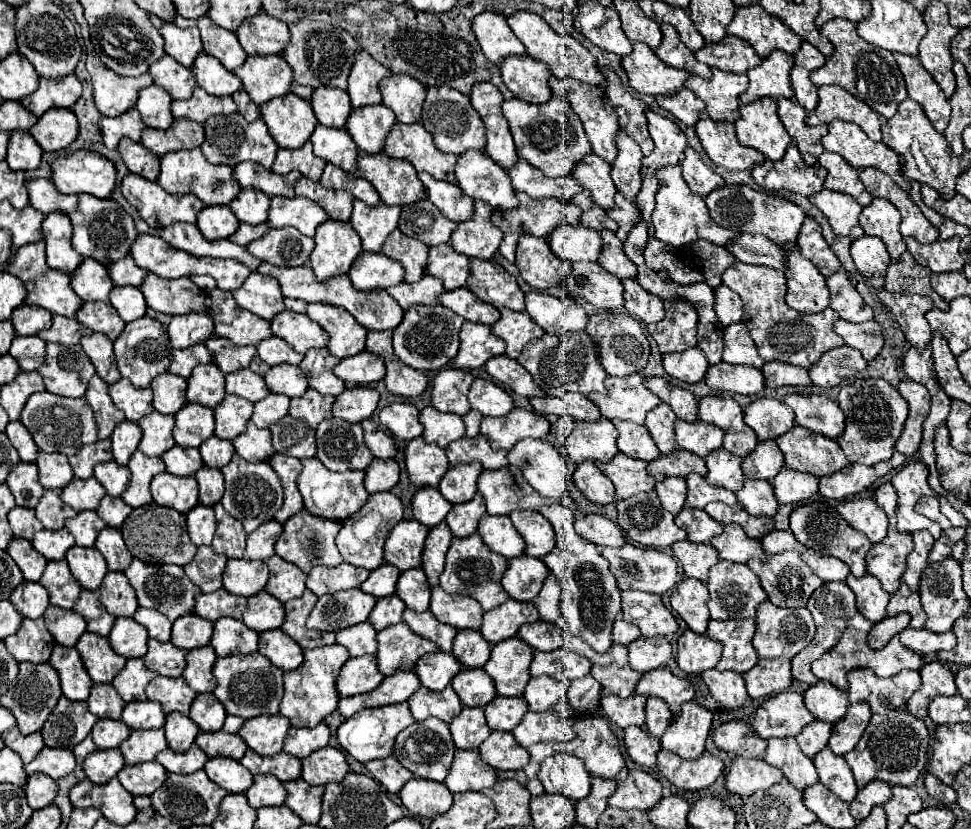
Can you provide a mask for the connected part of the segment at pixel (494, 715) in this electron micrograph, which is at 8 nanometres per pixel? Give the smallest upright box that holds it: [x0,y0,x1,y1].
[485,696,529,730]

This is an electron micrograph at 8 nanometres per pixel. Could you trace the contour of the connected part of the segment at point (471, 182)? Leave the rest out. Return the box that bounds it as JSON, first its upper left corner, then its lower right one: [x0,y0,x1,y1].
[455,150,517,210]

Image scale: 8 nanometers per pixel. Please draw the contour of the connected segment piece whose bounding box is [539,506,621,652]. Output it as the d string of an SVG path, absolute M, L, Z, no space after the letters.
M545 506L539 512L547 516L557 530L557 544L549 554L543 556L543 562L555 574L563 588L561 606L563 616L567 618L567 630L583 638L593 650L605 652L613 644L611 640L613 622L621 612L621 592L617 588L615 576L611 574L607 560L601 556L597 546L593 542L587 542L575 532L571 510L563 506Z

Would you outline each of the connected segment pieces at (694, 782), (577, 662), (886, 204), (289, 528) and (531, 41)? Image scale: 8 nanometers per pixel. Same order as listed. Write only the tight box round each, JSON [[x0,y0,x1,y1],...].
[[657,750,723,792],[531,650,591,680],[859,198,907,260],[275,510,343,574],[507,12,605,86]]

